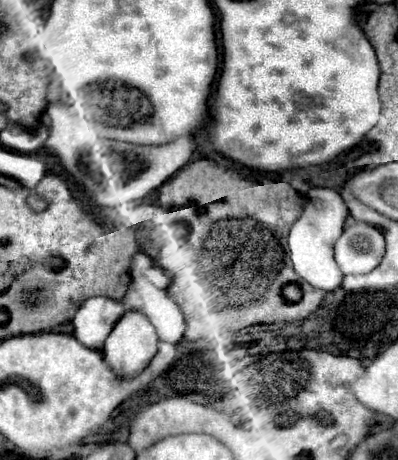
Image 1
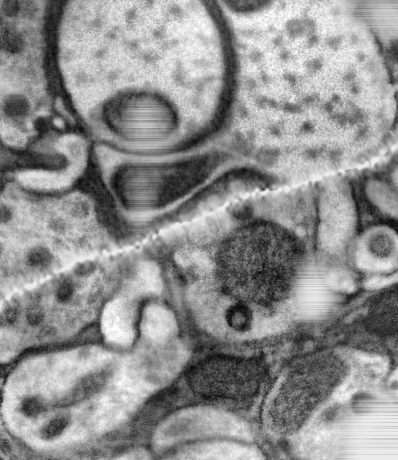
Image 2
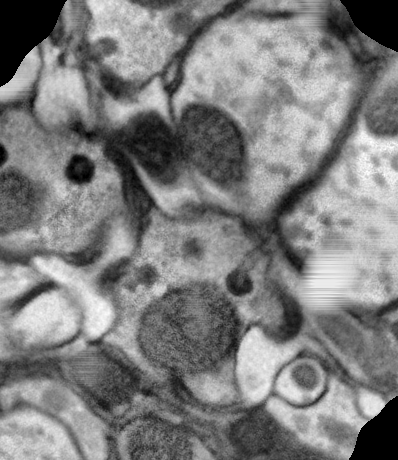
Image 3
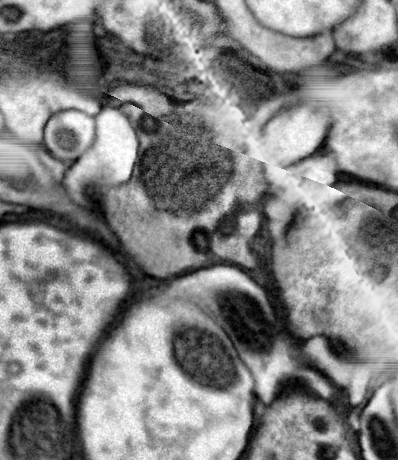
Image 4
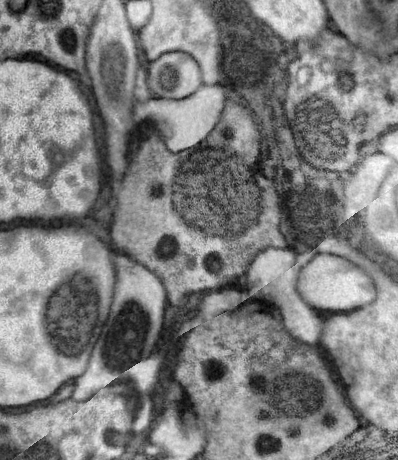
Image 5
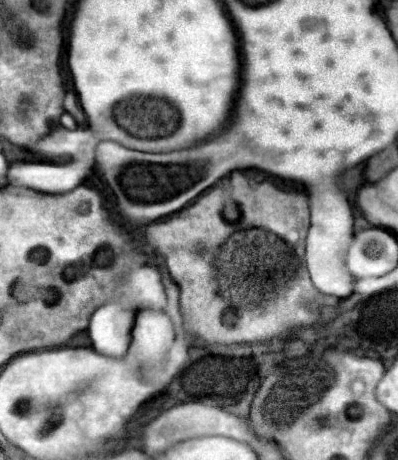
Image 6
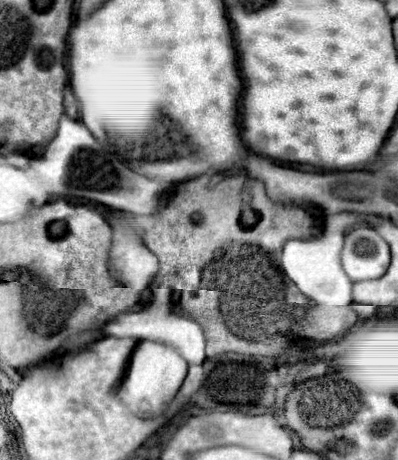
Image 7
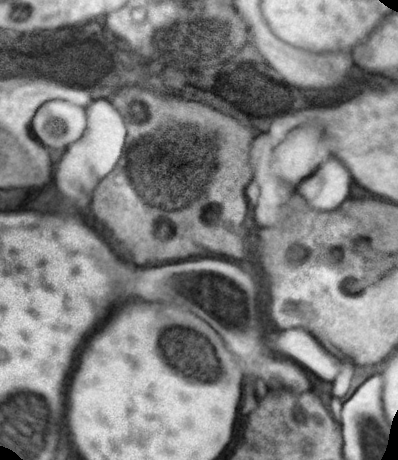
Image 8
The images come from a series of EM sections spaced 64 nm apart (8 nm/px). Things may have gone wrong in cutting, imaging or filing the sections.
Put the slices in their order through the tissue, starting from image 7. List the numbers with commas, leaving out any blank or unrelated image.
7, 3, 5, 4, 1, 8, 6, 2

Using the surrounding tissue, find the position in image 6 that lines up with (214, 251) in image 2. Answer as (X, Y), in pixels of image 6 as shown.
(207, 255)

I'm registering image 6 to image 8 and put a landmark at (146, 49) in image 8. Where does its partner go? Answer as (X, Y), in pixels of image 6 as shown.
(334, 362)

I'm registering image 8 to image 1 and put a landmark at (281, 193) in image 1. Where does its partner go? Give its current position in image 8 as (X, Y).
(105, 207)

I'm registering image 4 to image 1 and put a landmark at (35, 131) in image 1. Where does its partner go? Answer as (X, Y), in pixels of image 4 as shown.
(293, 384)

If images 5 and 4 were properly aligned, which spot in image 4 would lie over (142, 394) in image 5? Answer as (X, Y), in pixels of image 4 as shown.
(306, 375)

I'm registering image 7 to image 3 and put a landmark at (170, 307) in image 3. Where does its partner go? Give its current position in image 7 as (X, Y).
(209, 284)

